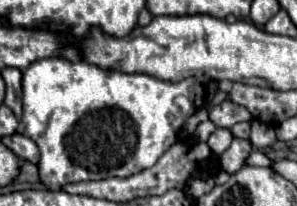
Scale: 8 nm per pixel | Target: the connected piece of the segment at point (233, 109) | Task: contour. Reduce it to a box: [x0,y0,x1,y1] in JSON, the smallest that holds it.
[210,100,254,128]

